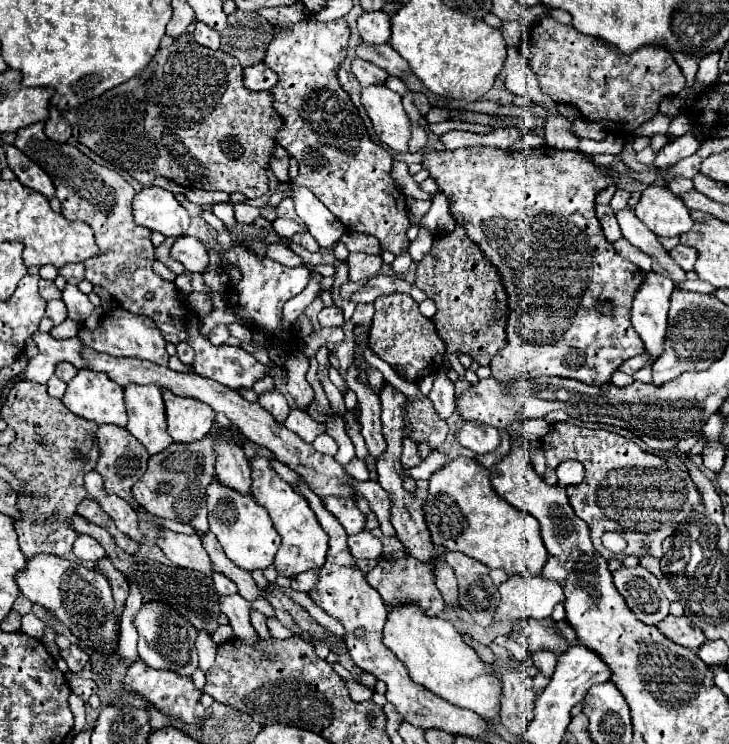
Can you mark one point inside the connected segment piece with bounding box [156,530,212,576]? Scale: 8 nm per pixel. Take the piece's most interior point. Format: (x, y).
(185, 551)

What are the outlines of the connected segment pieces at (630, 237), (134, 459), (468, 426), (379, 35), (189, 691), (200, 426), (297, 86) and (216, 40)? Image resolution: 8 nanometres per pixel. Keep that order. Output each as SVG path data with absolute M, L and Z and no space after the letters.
M622 208L616 212L616 218L618 218L618 224L622 228L622 234L624 238L634 244L636 248L640 248L642 252L646 252L658 266L666 268L666 272L670 274L670 278L678 284L678 282L684 282L686 280L686 274L684 270L668 256L668 252L662 248L662 244L658 242L656 234L650 232L640 220L638 216L634 214L632 208Z
M110 424L100 426L96 432L96 438L98 438L100 458L94 470L102 476L106 494L116 494L124 498L128 504L132 504L134 510L138 510L140 504L132 496L132 484L146 472L146 462L148 462L146 448L142 448L142 444L126 428L120 428L120 426L110 426Z
M464 422L456 434L456 440L460 446L464 446L476 454L486 454L486 452L498 448L500 432L496 428L486 426L486 424Z
M368 12L358 18L360 38L366 44L384 44L390 40L390 18L386 12Z
M136 660L130 666L130 670L128 670L126 678L124 678L124 688L126 690L132 690L132 692L138 692L148 702L152 702L156 708L160 708L164 714L174 716L174 718L180 718L184 722L194 724L194 722L198 722L204 716L204 706L200 704L202 692L194 686L192 678L174 674L170 670L154 670L150 666L146 666L142 660Z
M162 390L162 394L166 402L168 434L174 438L174 442L198 442L210 432L214 424L214 410L208 404L192 398L180 398L168 390Z
M312 16L300 20L298 24L284 28L272 24L274 40L268 44L264 60L266 66L278 74L278 84L270 90L274 96L274 110L282 118L282 128L276 132L276 142L298 160L300 172L294 184L306 186L348 230L370 234L378 238L382 250L400 254L410 246L406 230L410 226L406 200L390 178L392 156L382 146L374 144L364 128L364 122L352 104L350 96L342 90L338 82L338 68L346 58L350 28L344 18L332 22L318 22Z
M196 22L194 26L196 26L194 28L194 36L192 36L194 42L198 42L198 44L210 48L210 50L218 50L220 48L220 36L218 36L218 32L214 32L214 28L210 28L210 26L202 24L202 22Z

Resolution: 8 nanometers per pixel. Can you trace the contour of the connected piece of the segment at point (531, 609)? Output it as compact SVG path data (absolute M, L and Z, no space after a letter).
M510 576L498 592L500 604L494 622L514 622L522 618L544 620L564 598L560 584L544 580L542 576Z

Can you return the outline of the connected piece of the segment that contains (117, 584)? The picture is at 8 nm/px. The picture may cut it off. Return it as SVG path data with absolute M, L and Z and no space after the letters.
M102 558L102 560L96 562L94 566L100 566L100 570L108 576L108 582L110 582L112 592L114 592L114 602L116 602L116 610L114 610L114 614L120 616L122 610L124 610L126 596L128 596L128 582L126 582L126 578L112 566L112 562L110 562L108 558Z

